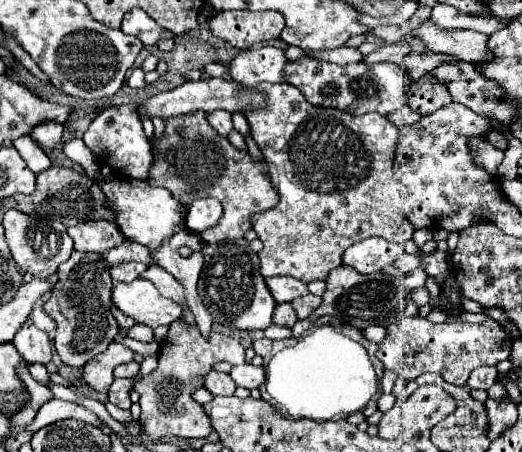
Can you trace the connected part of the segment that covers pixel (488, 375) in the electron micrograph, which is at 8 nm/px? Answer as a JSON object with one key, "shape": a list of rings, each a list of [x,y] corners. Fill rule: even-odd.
{"shape":[[[483,366],[483,368],[475,368],[475,372],[471,372],[469,380],[467,380],[467,386],[471,390],[489,390],[493,384],[495,384],[495,378],[497,378],[497,368],[495,366]]]}

